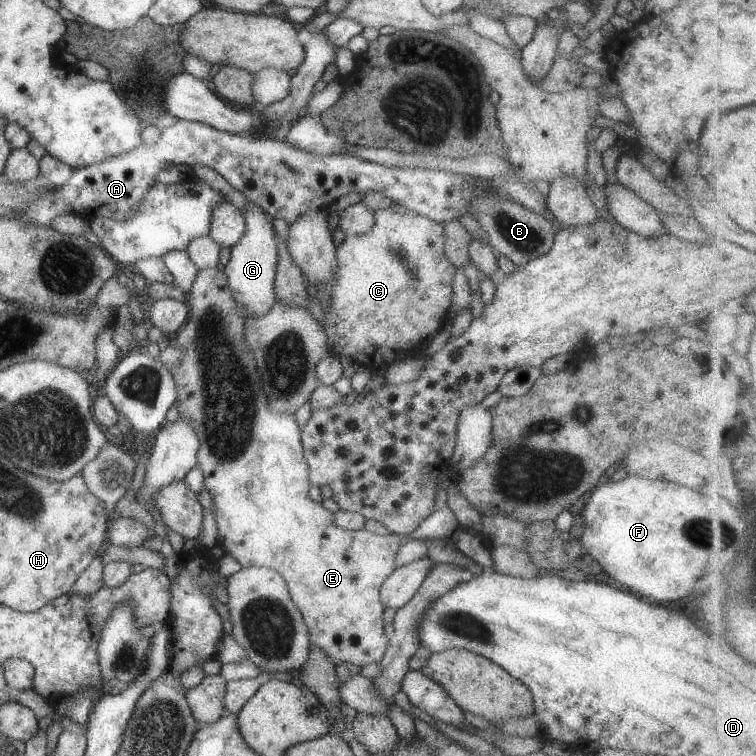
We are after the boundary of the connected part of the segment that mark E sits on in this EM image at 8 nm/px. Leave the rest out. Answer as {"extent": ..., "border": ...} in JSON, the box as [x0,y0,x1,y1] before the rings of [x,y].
{"extent":[170,267,408,668],"border":[[[217,267],[198,269],[187,294],[185,294],[185,303],[188,308],[186,321],[178,328],[171,340],[171,344],[179,347],[184,354],[181,357],[180,364],[170,370],[174,378],[176,388],[175,406],[179,417],[187,419],[194,428],[200,445],[196,452],[196,464],[203,473],[203,486],[211,495],[212,512],[215,526],[217,528],[216,540],[219,540],[219,546],[233,560],[236,560],[241,567],[255,565],[258,567],[267,567],[278,573],[286,582],[289,596],[293,604],[302,614],[303,622],[308,630],[309,642],[311,645],[321,649],[331,660],[334,666],[337,663],[351,663],[353,666],[361,668],[369,663],[378,663],[385,652],[388,638],[383,635],[383,620],[381,613],[385,609],[380,601],[378,593],[379,587],[387,575],[390,575],[395,568],[393,559],[395,554],[403,544],[408,541],[407,535],[398,535],[395,533],[385,533],[377,535],[361,528],[356,531],[350,531],[339,528],[333,520],[332,513],[325,509],[321,503],[315,502],[308,497],[308,466],[306,458],[302,453],[302,444],[300,439],[300,428],[295,422],[294,415],[285,413],[275,413],[268,408],[266,394],[261,390],[260,376],[256,369],[252,353],[247,350],[244,335],[245,314],[235,304],[231,289],[228,287],[224,272]]]}

